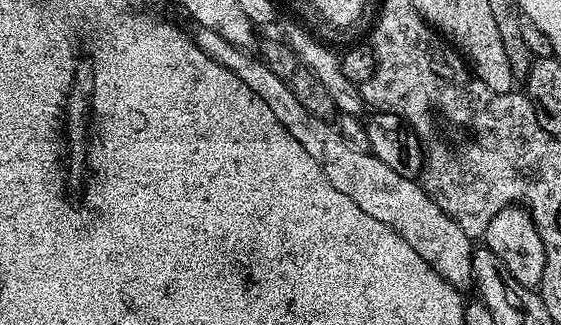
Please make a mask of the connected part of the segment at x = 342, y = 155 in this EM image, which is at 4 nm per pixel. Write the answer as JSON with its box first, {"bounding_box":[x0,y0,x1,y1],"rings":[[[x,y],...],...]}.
{"bounding_box":[192,27,473,289],"rings":[[[198,27],[195,32],[192,38],[198,48],[220,65],[224,65],[224,69],[233,71],[237,79],[244,81],[247,92],[257,102],[268,105],[270,114],[276,117],[276,121],[280,121],[280,125],[284,125],[287,135],[296,137],[302,151],[308,153],[312,161],[316,161],[320,174],[332,185],[334,191],[349,200],[361,214],[372,217],[376,223],[388,225],[424,261],[428,261],[430,267],[449,286],[463,289],[462,287],[473,282],[473,238],[443,213],[417,180],[396,173],[396,169],[388,169],[384,161],[380,161],[369,151],[352,149],[352,145],[344,141],[337,126],[321,115],[308,113],[308,109],[304,109],[304,105],[296,101],[288,85],[284,85],[284,81],[280,81],[280,77],[276,77],[276,73],[272,73],[272,69],[268,69],[268,65],[261,58],[252,57],[249,50],[224,41],[224,37],[212,33],[212,29]]]}

